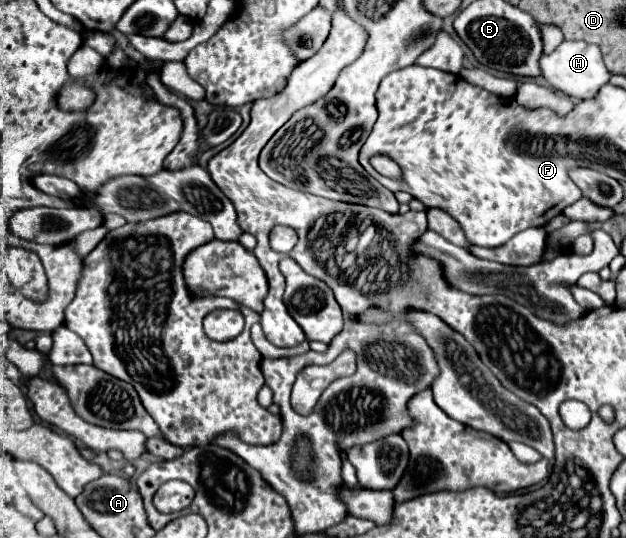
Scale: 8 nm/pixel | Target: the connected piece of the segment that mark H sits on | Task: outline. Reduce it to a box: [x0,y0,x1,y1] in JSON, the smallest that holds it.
[540,41,610,99]

